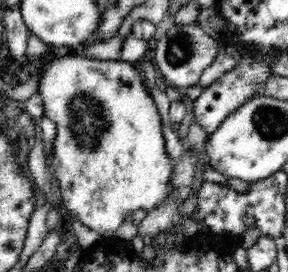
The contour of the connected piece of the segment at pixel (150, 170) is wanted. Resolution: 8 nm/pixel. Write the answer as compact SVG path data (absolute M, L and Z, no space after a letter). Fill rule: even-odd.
M52 54L48 58L44 58L42 66L39 66L38 71L43 68L41 74L40 85L38 87L38 93L43 99L43 112L44 114L53 120L56 125L56 138L54 139L51 152L53 160L51 166L55 171L55 177L59 182L59 188L61 189L62 204L61 212L63 213L64 219L70 221L71 218L80 220L84 226L88 226L90 230L98 232L106 237L112 237L113 233L118 230L118 227L126 216L130 216L136 210L146 210L150 213L156 206L160 206L172 192L171 179L173 178L172 158L166 152L166 138L162 133L162 123L160 115L156 109L156 103L152 99L152 95L148 92L140 72L136 70L133 63L121 60L96 60L95 58L86 58L80 54L67 54L61 57L54 57Z

